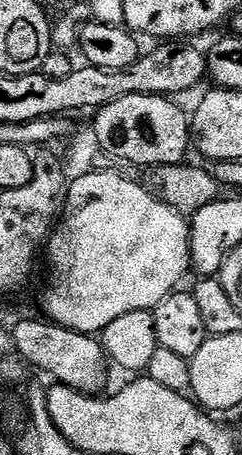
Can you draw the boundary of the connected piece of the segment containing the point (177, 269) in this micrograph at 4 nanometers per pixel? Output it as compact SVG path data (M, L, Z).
M109 171L88 172L83 174L79 179L72 181L67 187L67 202L63 205L63 213L55 227L51 231L51 237L45 247L45 258L47 254L47 266L51 269L51 286L43 290L43 310L48 319L54 322L56 326L64 326L70 330L76 330L82 334L92 336L98 335L117 316L125 316L125 312L134 310L154 311L155 305L161 300L165 300L168 294L176 289L175 286L183 278L183 273L189 270L191 263L191 228L188 219L179 214L173 208L169 208L161 200L149 196L149 192L139 182L127 180L121 176Z

